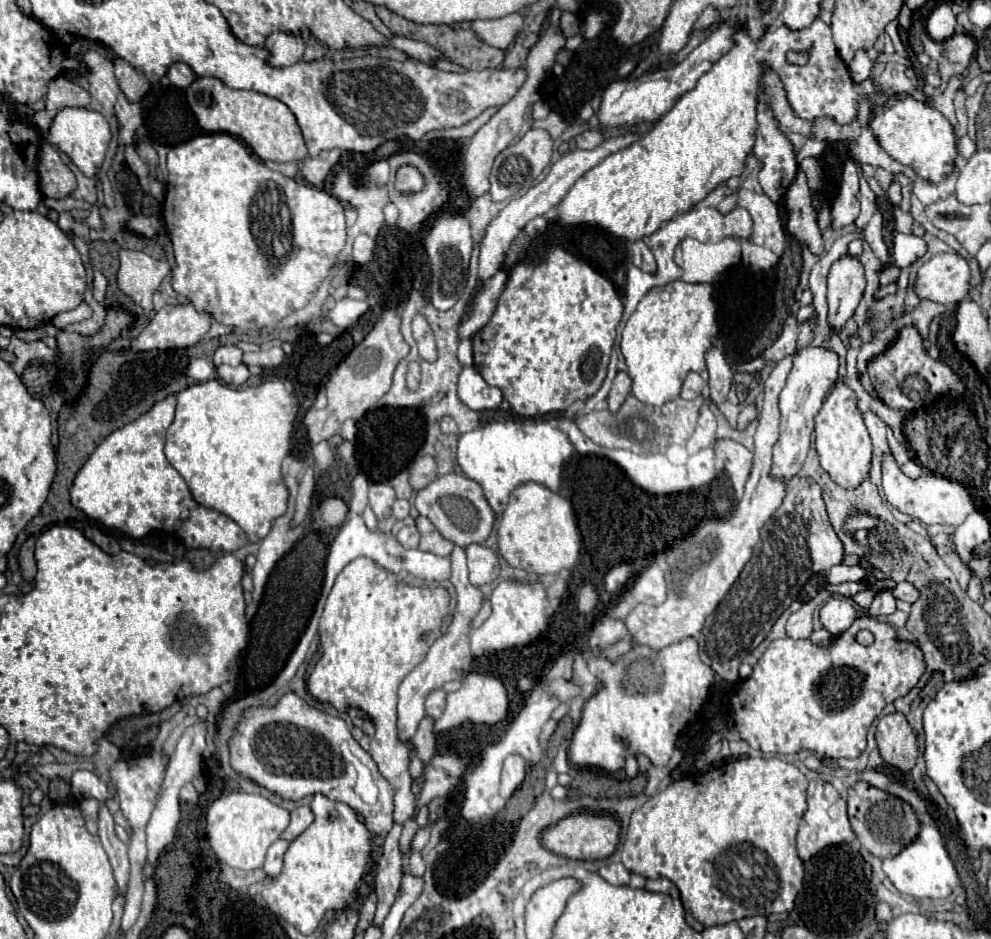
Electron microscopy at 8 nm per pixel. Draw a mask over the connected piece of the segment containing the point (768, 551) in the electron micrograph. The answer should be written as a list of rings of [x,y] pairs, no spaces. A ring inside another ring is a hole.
[[[807,476],[799,478],[795,488],[787,490],[779,510],[761,530],[761,540],[755,546],[753,558],[747,562],[717,610],[707,618],[705,628],[699,634],[701,660],[705,660],[705,664],[709,664],[723,680],[735,682],[745,656],[755,644],[765,640],[777,618],[783,614],[783,606],[789,608],[797,598],[801,584],[805,584],[811,574],[841,564],[843,556],[843,544],[827,518],[819,484]]]

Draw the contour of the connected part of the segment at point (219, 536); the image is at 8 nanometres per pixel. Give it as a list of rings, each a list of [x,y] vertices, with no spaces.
[[[169,396],[161,402],[157,402],[157,406],[153,406],[153,410],[149,410],[149,414],[143,414],[135,422],[109,434],[95,448],[95,452],[87,458],[83,468],[77,472],[73,486],[71,486],[71,504],[75,508],[79,508],[85,516],[89,516],[91,520],[99,522],[103,528],[119,530],[121,534],[125,534],[133,540],[141,540],[155,530],[163,530],[167,534],[179,534],[185,530],[183,544],[187,548],[207,548],[211,552],[235,552],[247,544],[247,536],[241,530],[241,526],[237,526],[237,522],[233,522],[225,514],[197,504],[191,496],[187,482],[167,462],[167,458],[163,454],[165,432],[175,418],[175,406],[177,406],[177,398]]]

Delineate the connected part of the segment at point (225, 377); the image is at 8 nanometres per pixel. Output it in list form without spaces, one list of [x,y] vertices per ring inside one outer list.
[[[239,364],[239,366],[219,366],[217,374],[219,374],[219,380],[223,380],[229,386],[241,386],[249,378],[249,370],[247,370],[245,364]]]

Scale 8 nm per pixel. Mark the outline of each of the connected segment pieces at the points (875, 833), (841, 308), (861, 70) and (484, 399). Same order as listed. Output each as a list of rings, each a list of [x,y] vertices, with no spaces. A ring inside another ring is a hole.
[[[857,782],[849,788],[847,812],[849,812],[849,822],[851,822],[853,832],[859,838],[859,842],[873,856],[877,856],[881,860],[899,854],[919,834],[919,820],[907,802],[903,802],[879,788],[873,788],[865,782]]]
[[[845,256],[837,260],[829,274],[829,314],[827,322],[831,326],[831,332],[839,334],[847,320],[853,316],[861,296],[865,290],[865,276],[863,266],[859,260]]]
[[[857,50],[857,54],[855,54],[853,62],[849,62],[849,64],[847,64],[847,68],[849,68],[849,72],[851,72],[853,82],[863,82],[863,80],[869,76],[871,64],[873,64],[873,60],[867,56],[867,52],[865,52],[865,50]]]
[[[463,368],[459,376],[459,400],[467,408],[481,412],[481,410],[497,408],[503,396],[501,390],[489,386],[475,368]]]

